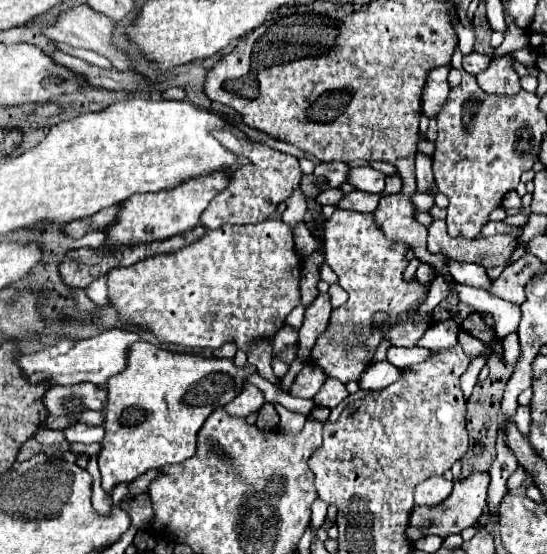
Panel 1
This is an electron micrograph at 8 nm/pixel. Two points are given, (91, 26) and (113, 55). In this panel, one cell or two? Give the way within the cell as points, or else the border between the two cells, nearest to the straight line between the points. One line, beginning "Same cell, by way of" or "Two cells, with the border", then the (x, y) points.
Same cell, by way of (98, 42)

